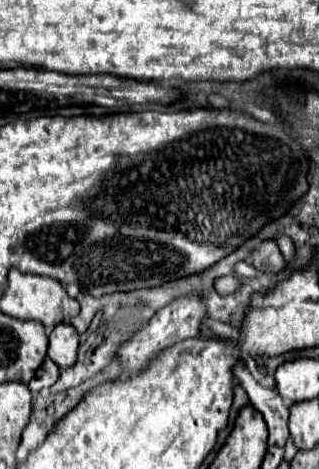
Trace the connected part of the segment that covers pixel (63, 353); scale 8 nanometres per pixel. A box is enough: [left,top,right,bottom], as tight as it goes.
[47,324,79,368]

